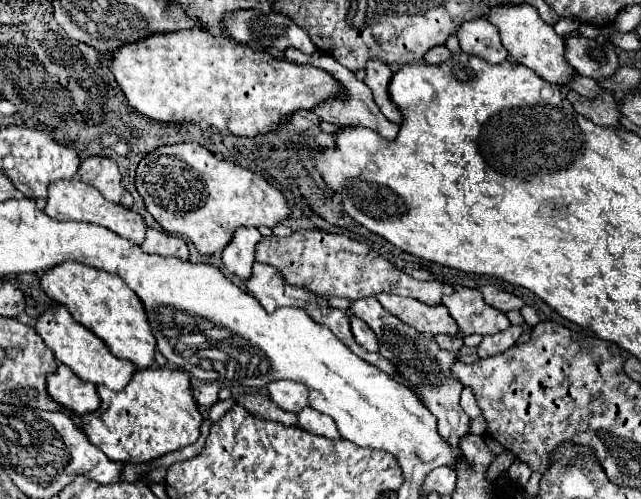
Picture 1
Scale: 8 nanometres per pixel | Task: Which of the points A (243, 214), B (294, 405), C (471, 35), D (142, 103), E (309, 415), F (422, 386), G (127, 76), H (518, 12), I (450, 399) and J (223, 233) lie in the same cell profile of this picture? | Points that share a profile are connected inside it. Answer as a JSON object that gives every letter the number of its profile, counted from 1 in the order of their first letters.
{"A":1,"B":2,"C":3,"D":4,"E":5,"F":6,"G":4,"H":7,"I":6,"J":1}

